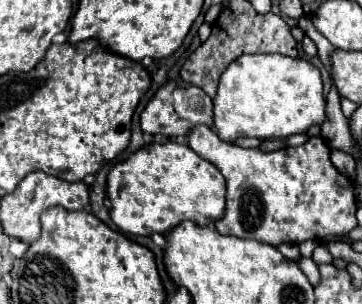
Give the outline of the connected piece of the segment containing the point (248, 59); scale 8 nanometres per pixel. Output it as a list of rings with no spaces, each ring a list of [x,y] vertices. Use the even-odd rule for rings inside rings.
[[[243,54],[225,68],[219,78],[217,94],[213,96],[213,126],[221,140],[235,142],[241,136],[249,138],[287,138],[307,132],[313,124],[325,122],[325,100],[321,72],[303,58],[289,58],[281,54]]]

